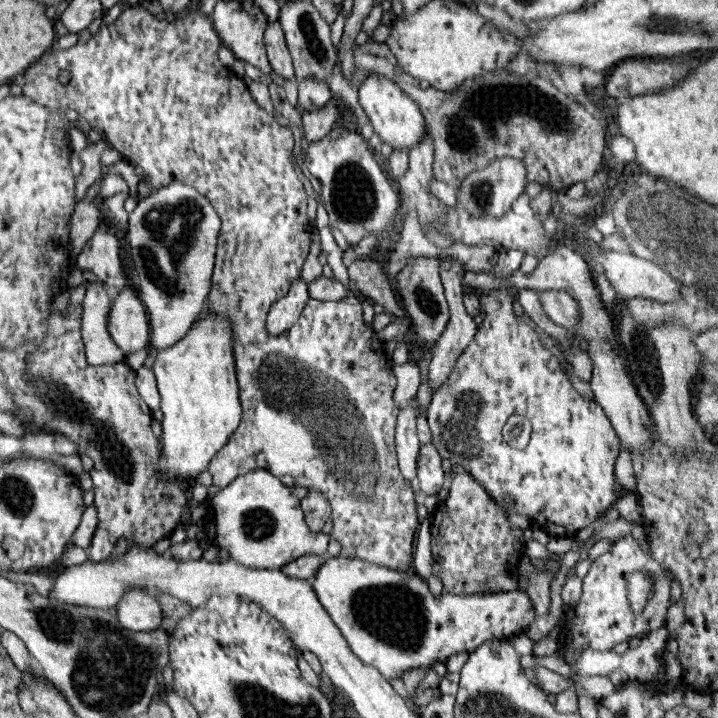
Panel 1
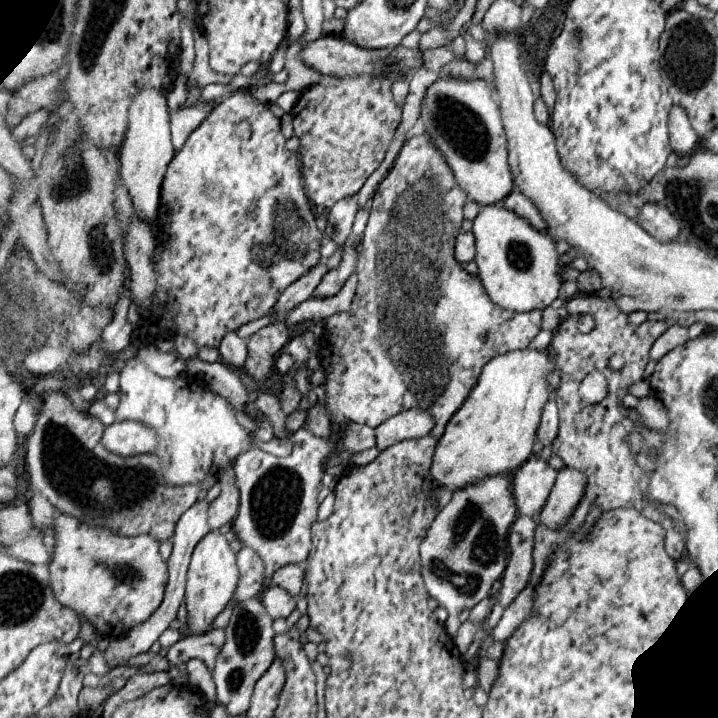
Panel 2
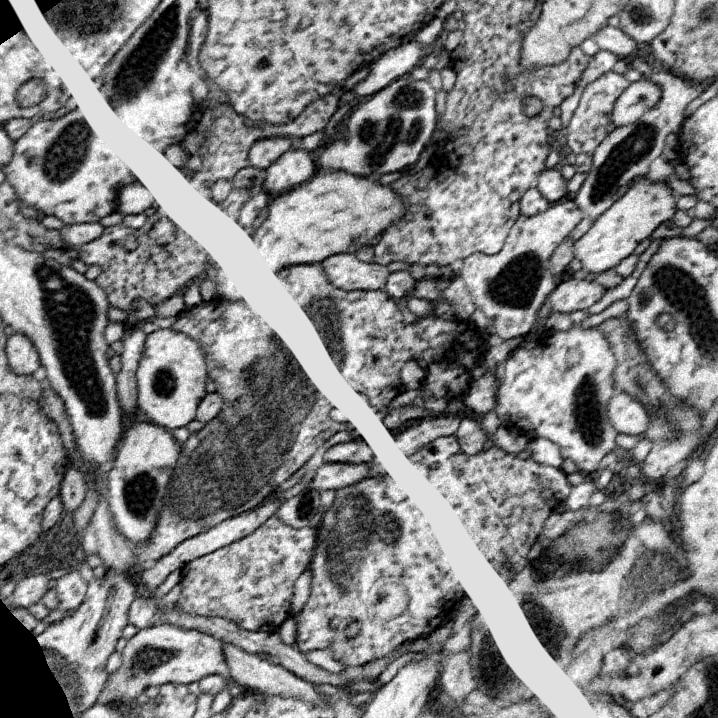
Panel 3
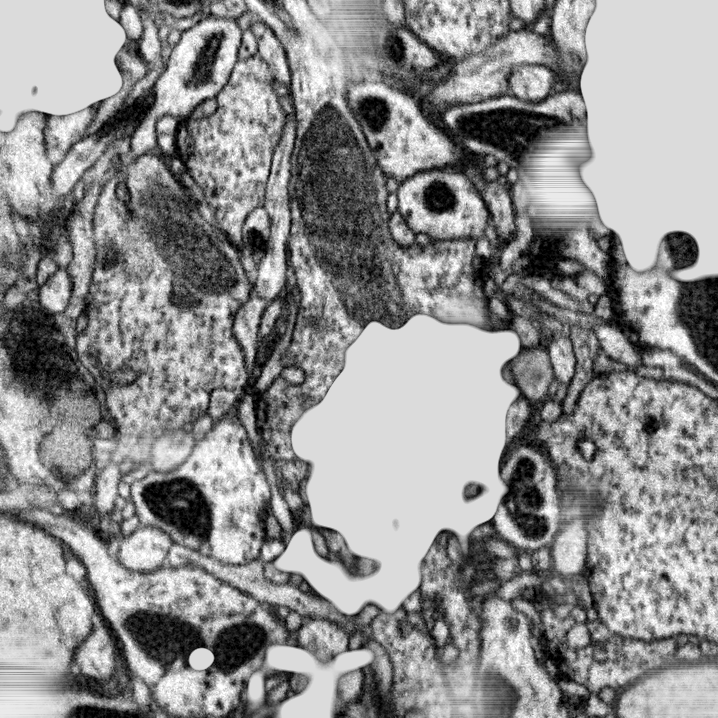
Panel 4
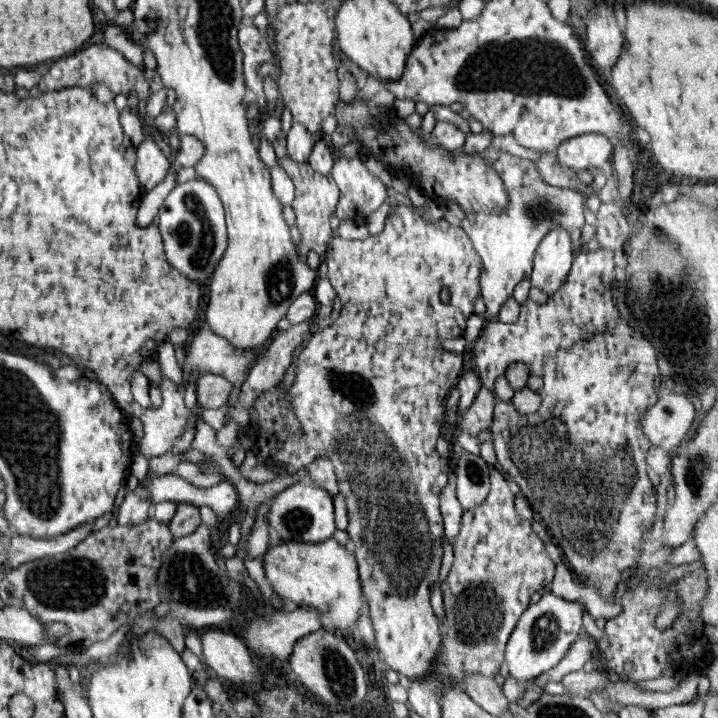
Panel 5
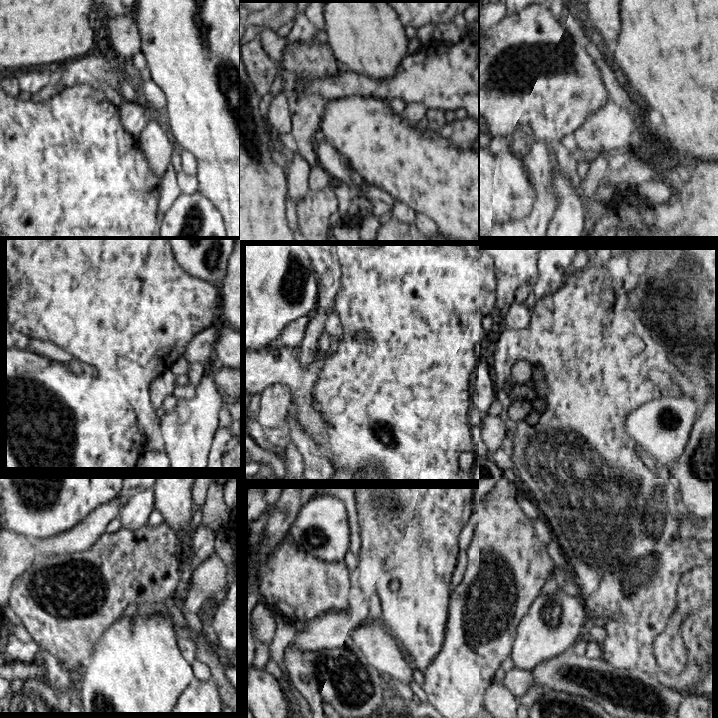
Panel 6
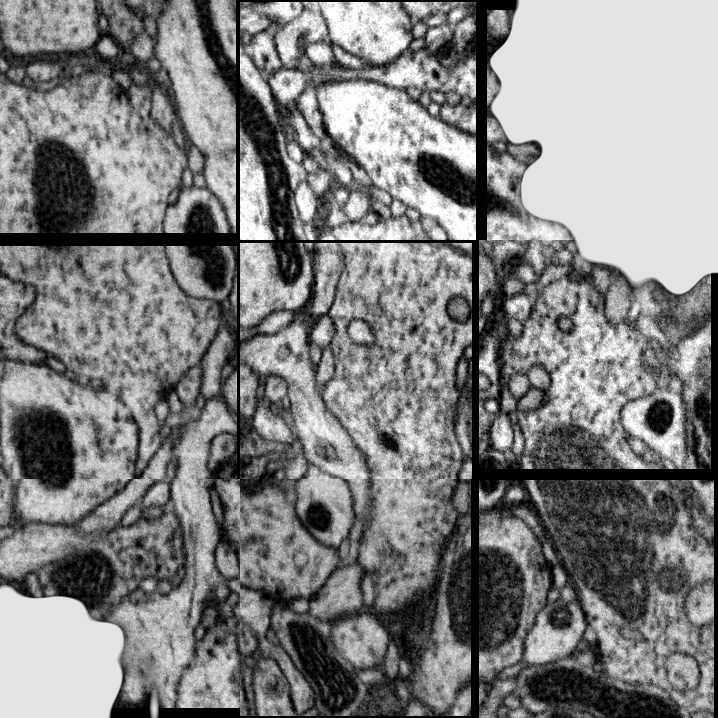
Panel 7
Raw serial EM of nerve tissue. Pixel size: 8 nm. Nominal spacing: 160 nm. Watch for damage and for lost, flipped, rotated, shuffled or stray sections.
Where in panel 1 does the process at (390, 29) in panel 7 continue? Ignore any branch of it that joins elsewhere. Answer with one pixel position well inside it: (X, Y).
(397, 119)

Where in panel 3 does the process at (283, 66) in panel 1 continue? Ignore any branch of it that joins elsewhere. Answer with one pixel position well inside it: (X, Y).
(637, 100)

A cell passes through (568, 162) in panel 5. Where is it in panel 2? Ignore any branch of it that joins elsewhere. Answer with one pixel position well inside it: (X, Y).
(127, 438)

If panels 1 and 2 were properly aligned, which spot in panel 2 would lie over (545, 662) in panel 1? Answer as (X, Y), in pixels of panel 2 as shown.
(341, 4)

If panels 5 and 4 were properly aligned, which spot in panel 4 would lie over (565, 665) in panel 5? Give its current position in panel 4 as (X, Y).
(167, 44)

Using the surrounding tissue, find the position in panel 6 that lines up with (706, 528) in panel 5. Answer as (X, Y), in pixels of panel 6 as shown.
(703, 519)

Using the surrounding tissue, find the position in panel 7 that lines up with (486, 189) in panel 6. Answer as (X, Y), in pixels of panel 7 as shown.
(496, 194)

